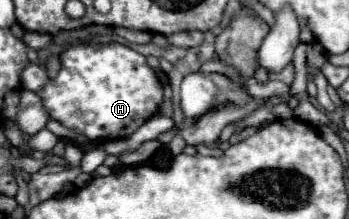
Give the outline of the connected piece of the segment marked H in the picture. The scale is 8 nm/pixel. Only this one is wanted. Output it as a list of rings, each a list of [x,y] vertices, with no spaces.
[[[106,44],[106,46],[74,46],[68,48],[62,56],[62,70],[56,80],[48,80],[48,84],[38,92],[50,118],[58,120],[62,126],[72,128],[90,140],[120,140],[128,138],[136,132],[148,118],[152,118],[162,102],[162,86],[154,74],[154,70],[146,64],[146,58],[122,44]]]

